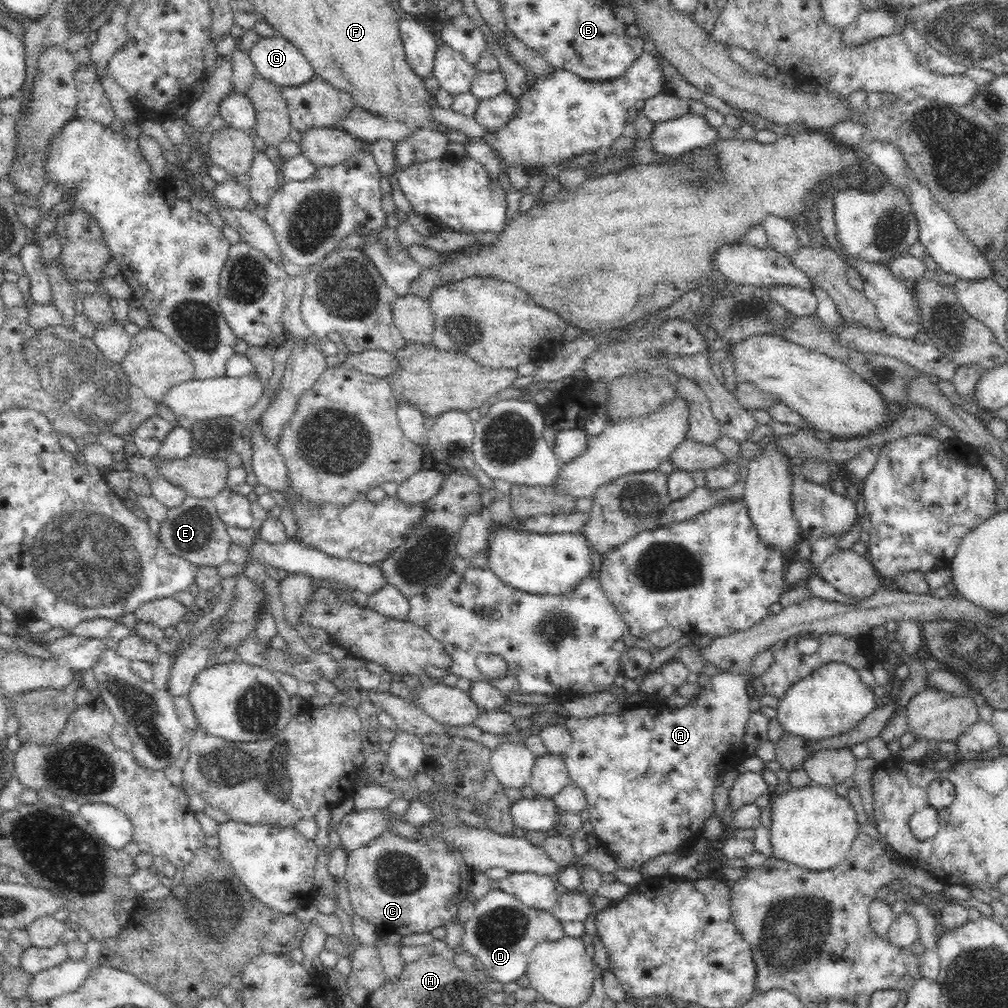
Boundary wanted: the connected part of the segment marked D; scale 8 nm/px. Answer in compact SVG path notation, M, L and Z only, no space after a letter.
M494 887L483 898L474 902L474 914L463 923L460 944L469 954L478 958L484 976L508 984L525 974L528 954L534 946L546 940L558 940L564 936L562 924L554 915L521 904L510 894Z

